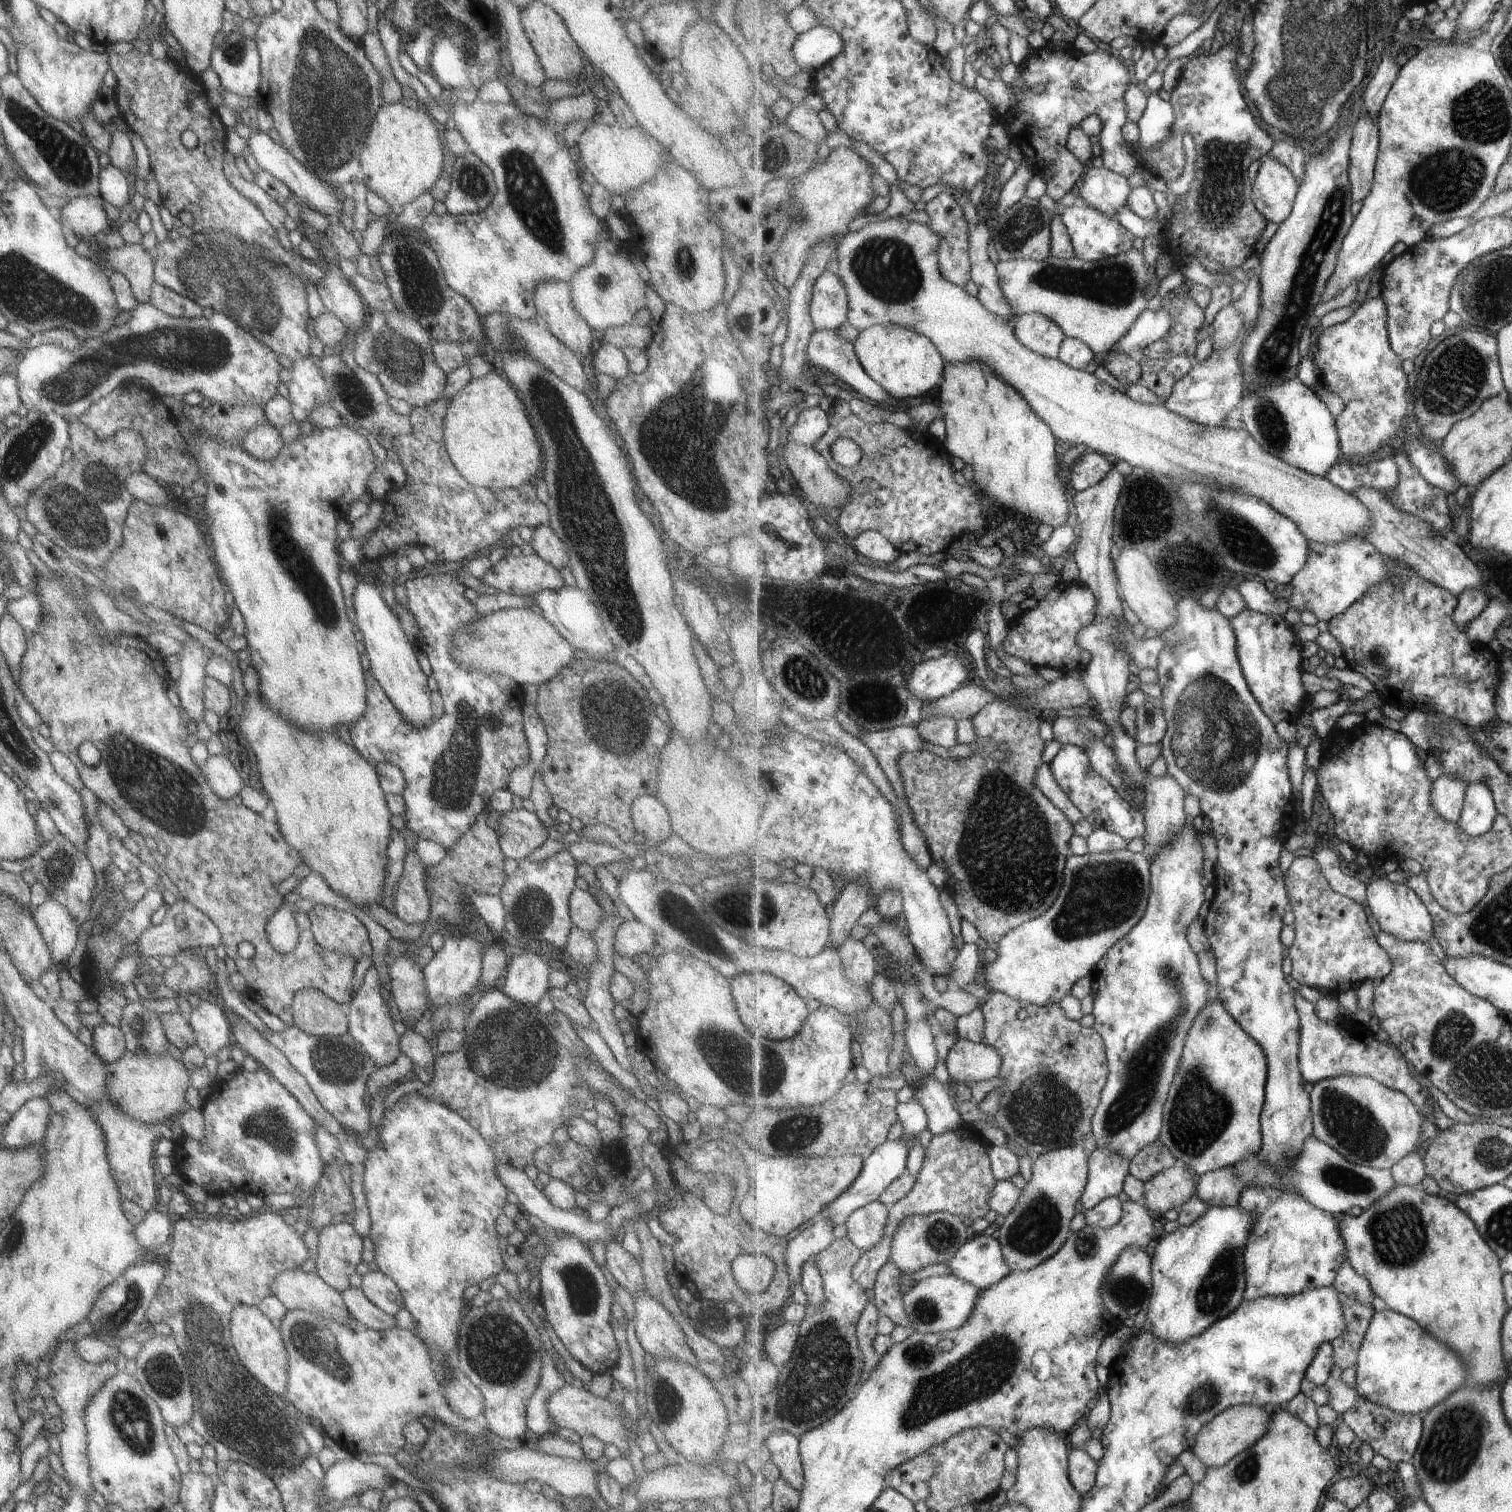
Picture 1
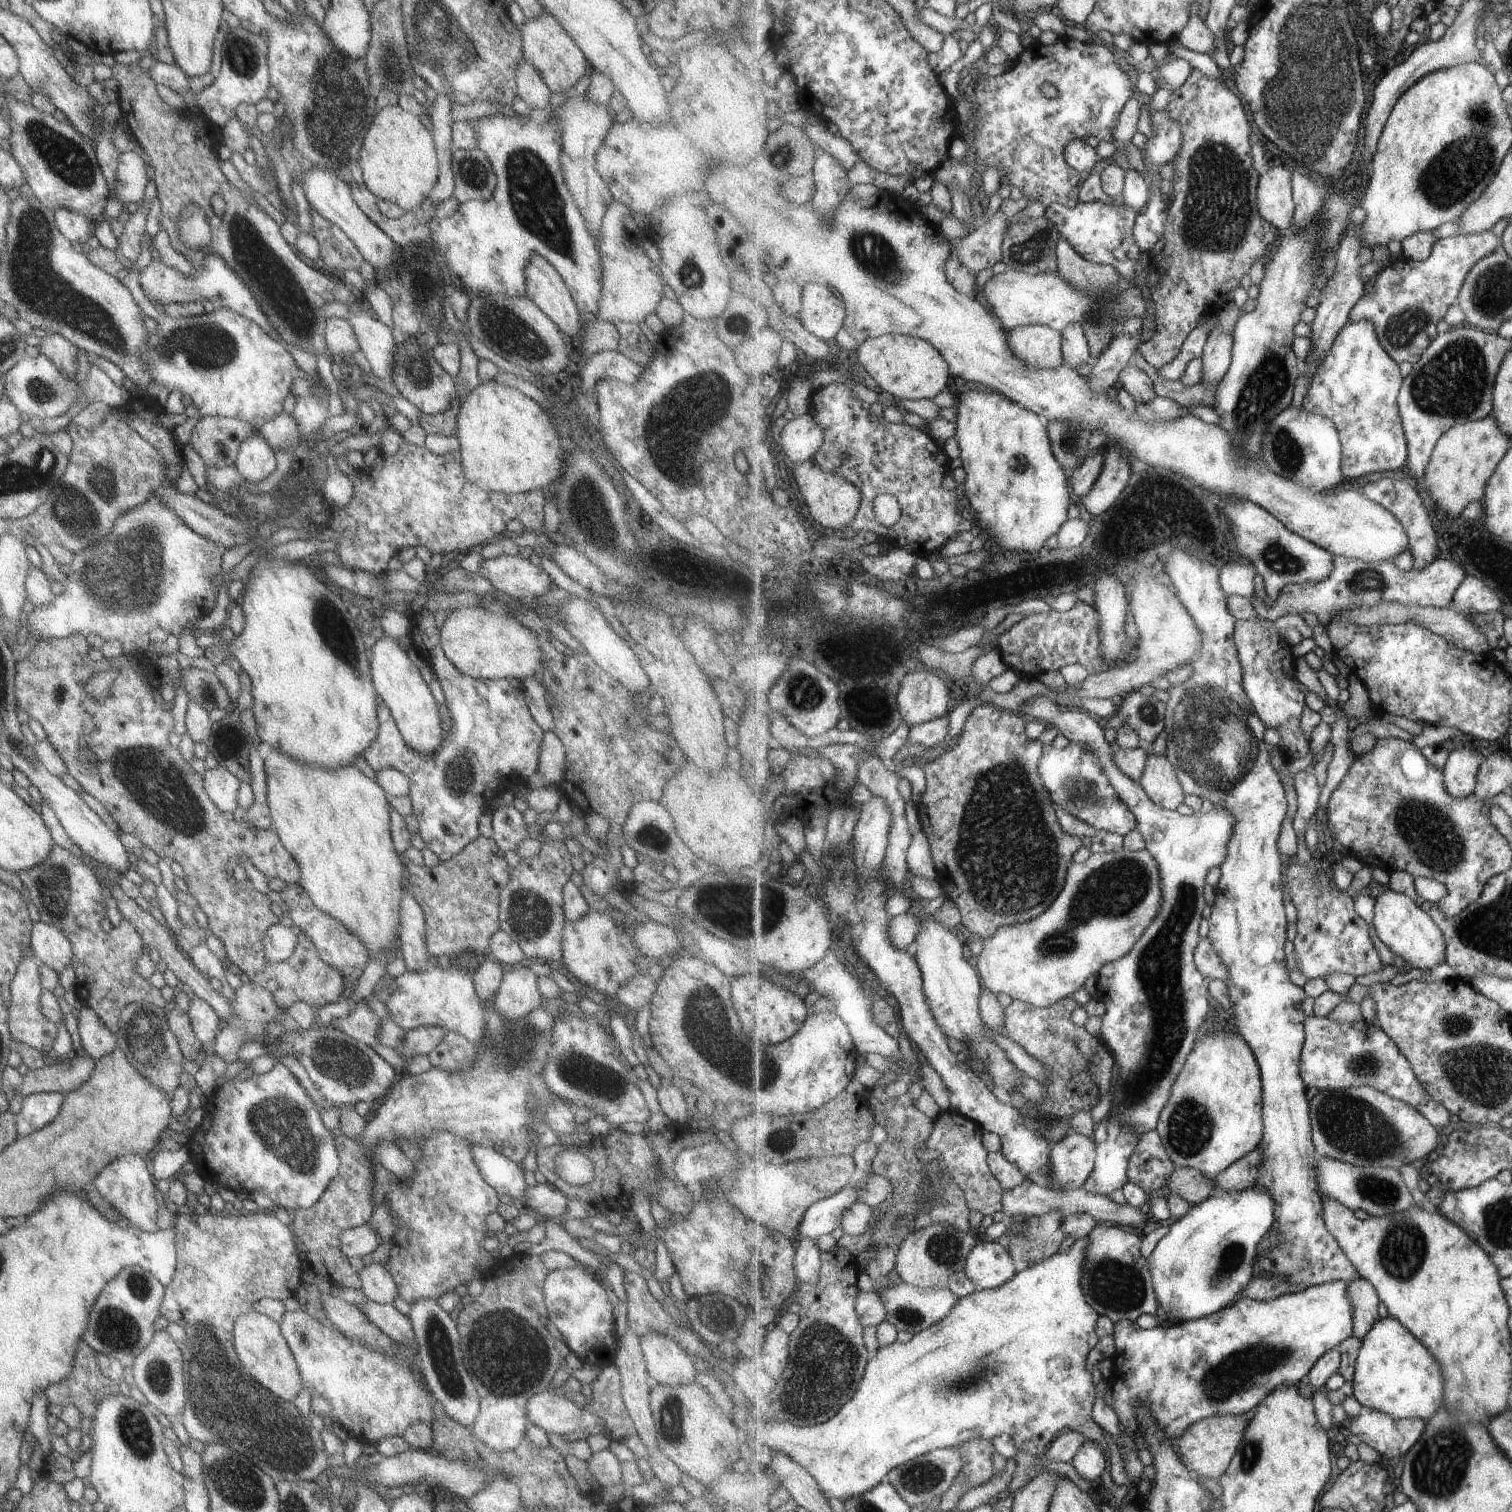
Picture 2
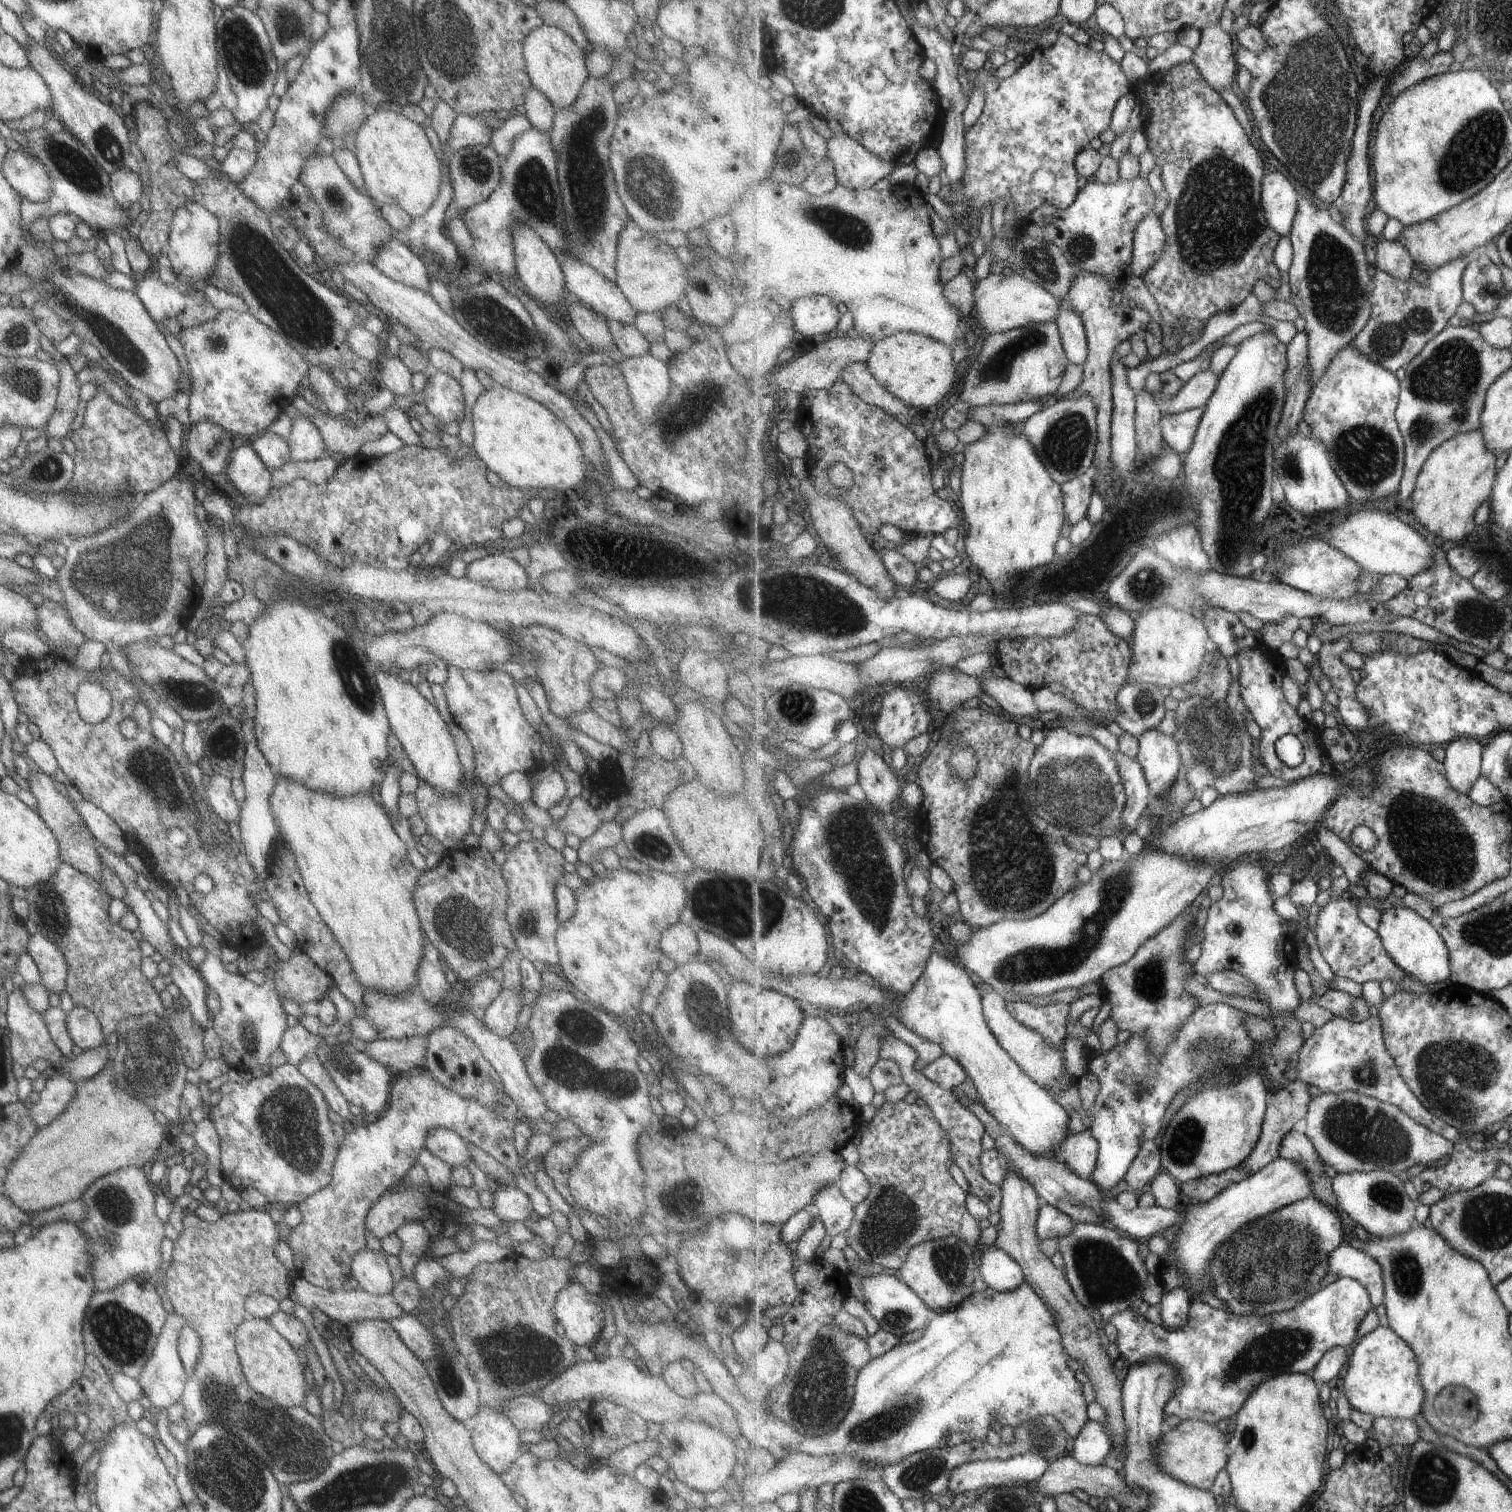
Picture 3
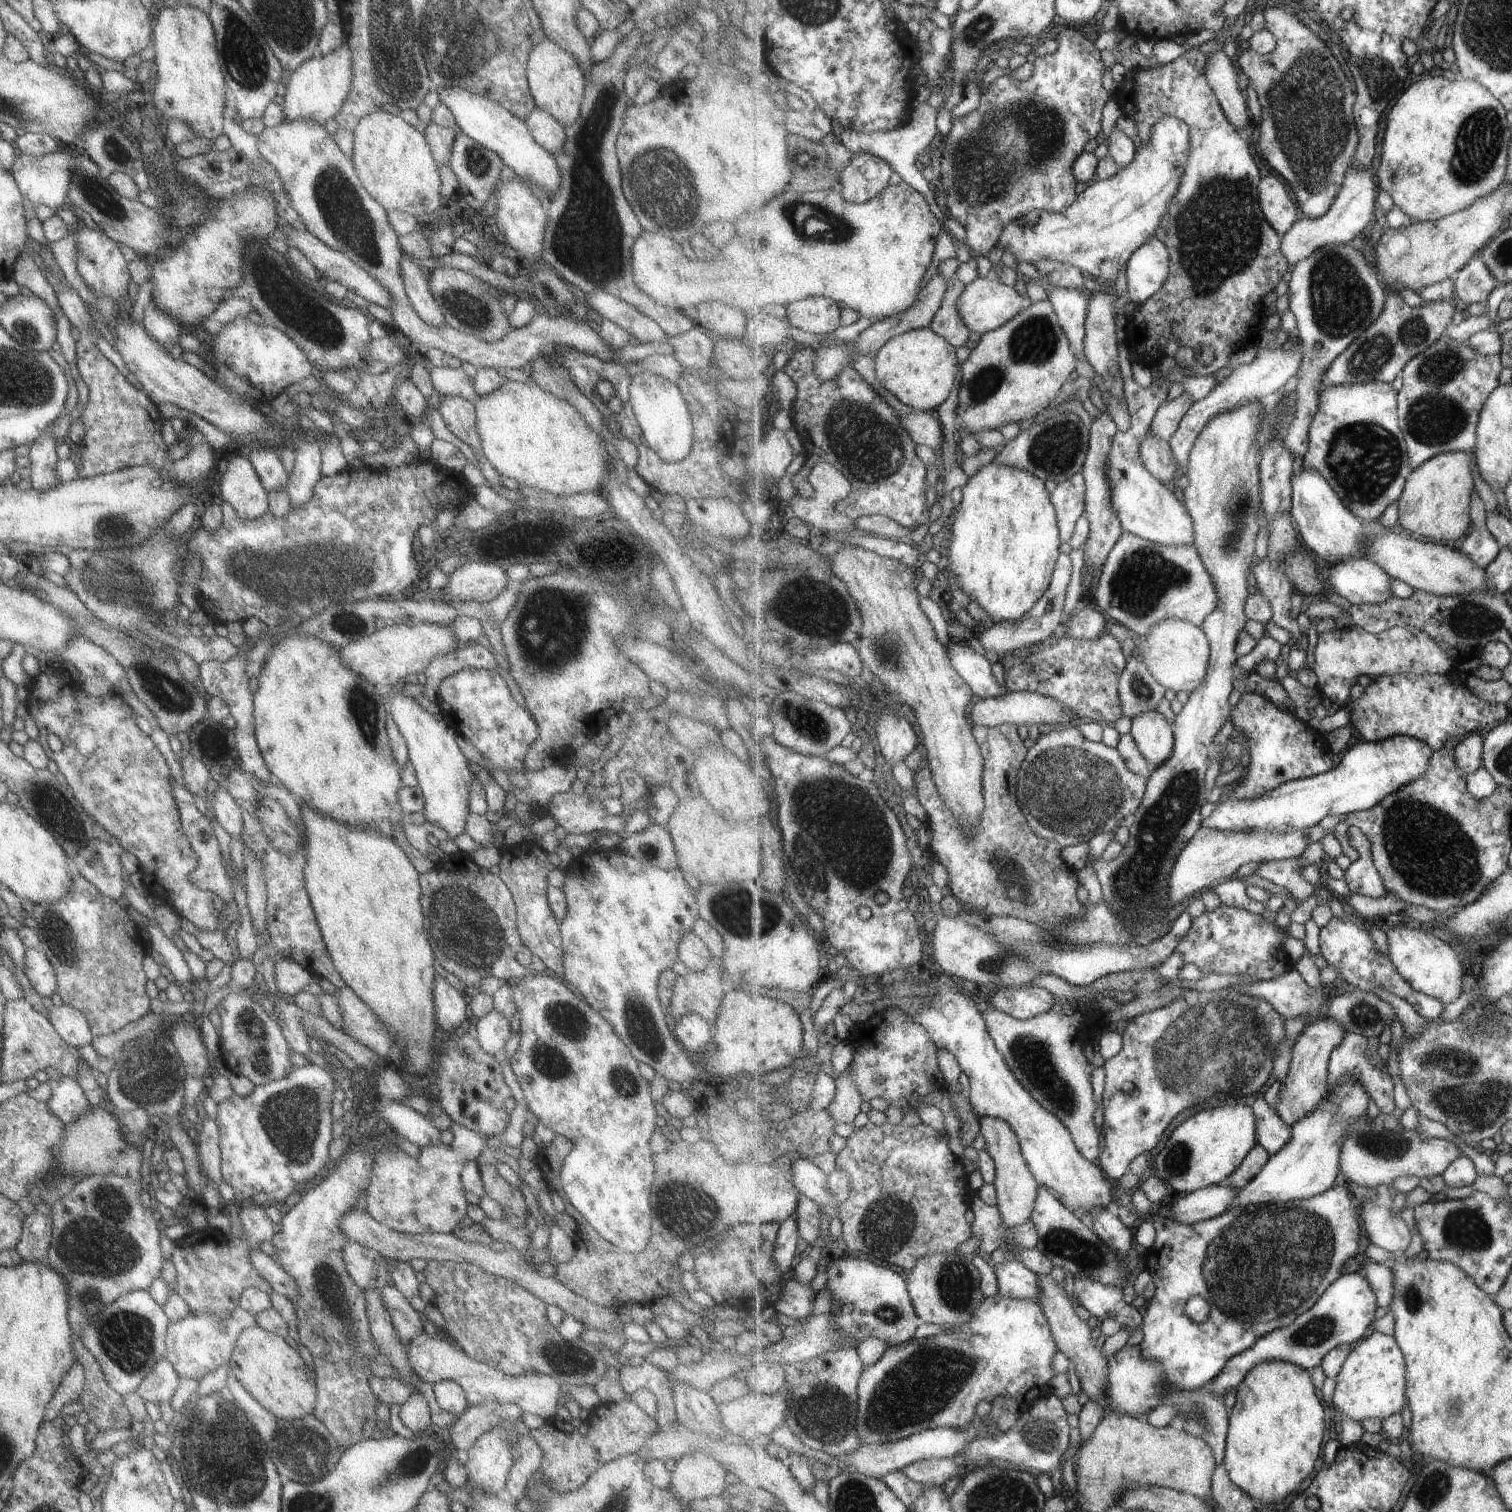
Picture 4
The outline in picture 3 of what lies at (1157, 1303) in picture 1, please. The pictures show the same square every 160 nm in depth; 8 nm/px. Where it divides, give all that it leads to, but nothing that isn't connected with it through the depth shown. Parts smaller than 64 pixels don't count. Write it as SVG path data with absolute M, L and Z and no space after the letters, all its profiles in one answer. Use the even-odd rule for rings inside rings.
M1285 1158L1273 1160L1269 1166L1261 1168L1257 1174L1252 1174L1247 1180L1239 1182L1225 1190L1221 1195L1208 1202L1195 1201L1187 1205L1187 1220L1179 1226L1179 1234L1173 1240L1167 1240L1161 1233L1153 1236L1148 1241L1148 1249L1159 1258L1173 1256L1175 1264L1185 1274L1185 1286L1190 1293L1196 1296L1200 1292L1215 1292L1213 1282L1213 1258L1217 1258L1217 1252L1225 1246L1227 1240L1235 1236L1235 1232L1251 1226L1255 1220L1261 1220L1263 1216L1269 1216L1298 1201L1306 1200L1313 1195L1313 1178L1307 1174L1307 1170Z

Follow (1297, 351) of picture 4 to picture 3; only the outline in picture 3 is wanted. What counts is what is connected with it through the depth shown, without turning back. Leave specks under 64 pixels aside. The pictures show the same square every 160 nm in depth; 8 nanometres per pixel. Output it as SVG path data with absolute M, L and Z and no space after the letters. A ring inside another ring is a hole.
M1203 407L1194 408L1162 418L1162 431L1166 444L1177 454L1185 455L1190 451L1205 411Z

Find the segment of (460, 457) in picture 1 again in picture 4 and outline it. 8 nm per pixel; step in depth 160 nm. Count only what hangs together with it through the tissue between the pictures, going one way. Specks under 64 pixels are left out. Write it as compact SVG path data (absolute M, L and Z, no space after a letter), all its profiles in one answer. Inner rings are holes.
M506 380L501 386L495 390L481 395L473 402L474 406L474 423L480 442L480 452L485 456L487 462L493 467L498 475L504 477L507 481L515 480L519 485L525 485L538 491L544 491L546 495L570 495L578 492L593 491L600 486L604 480L604 475L608 472L609 464L612 464L613 450L608 443L599 436L588 424L578 415L578 412L564 400L541 390L534 382L521 383L520 381Z

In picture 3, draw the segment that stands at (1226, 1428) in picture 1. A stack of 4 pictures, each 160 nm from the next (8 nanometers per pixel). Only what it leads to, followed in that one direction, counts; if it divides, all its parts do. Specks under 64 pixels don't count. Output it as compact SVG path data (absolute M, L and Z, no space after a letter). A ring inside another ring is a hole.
M1189 1419L1183 1421L1174 1429L1167 1429L1165 1436L1161 1438L1157 1462L1163 1468L1163 1472L1177 1480L1183 1480L1189 1486L1211 1490L1217 1474L1227 1468L1231 1460L1229 1452L1230 1434L1221 1434L1216 1424L1203 1420Z

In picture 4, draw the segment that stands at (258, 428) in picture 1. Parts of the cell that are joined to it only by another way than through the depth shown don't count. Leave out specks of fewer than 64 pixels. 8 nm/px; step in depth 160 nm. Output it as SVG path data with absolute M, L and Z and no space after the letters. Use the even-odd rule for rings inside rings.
M245 451L230 456L225 472L219 474L219 496L222 503L227 503L240 519L256 519L267 511L267 492L261 486L253 467L245 457Z

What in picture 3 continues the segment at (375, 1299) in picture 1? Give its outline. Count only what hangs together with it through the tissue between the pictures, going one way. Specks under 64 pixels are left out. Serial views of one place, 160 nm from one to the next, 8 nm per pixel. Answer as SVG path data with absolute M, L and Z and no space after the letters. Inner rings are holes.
M365 1246L351 1257L350 1273L358 1282L358 1288L370 1295L391 1292L393 1281L385 1263L383 1251L370 1251Z

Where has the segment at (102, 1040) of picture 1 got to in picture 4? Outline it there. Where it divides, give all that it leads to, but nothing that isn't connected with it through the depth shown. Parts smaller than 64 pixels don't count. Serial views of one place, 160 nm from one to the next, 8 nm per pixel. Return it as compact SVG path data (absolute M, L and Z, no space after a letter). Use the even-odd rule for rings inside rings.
M66 1004L55 1005L46 1012L55 1034L69 1046L78 1049L90 1044L92 1032L82 1012Z

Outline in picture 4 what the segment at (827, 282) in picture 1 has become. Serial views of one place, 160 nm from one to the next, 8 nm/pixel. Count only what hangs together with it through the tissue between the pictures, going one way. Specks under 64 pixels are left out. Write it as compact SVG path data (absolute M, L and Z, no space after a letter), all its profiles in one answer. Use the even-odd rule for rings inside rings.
M823 295L808 296L785 306L784 311L793 327L811 334L833 334L841 324L841 308L837 301Z

